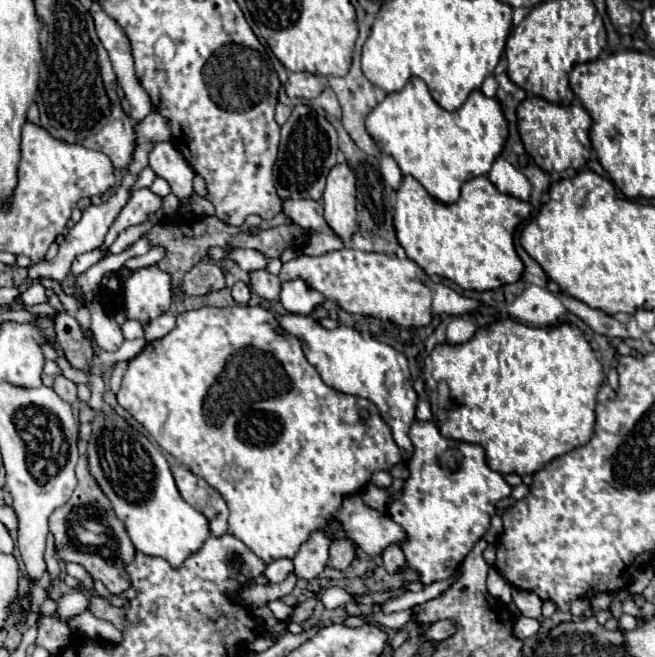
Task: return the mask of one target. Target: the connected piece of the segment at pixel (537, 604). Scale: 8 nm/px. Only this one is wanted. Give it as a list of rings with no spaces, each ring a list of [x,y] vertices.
[[[513,588],[513,602],[519,606],[521,614],[523,616],[535,616],[539,618],[541,616],[541,598],[533,592],[527,592],[527,590],[519,590],[519,588]]]

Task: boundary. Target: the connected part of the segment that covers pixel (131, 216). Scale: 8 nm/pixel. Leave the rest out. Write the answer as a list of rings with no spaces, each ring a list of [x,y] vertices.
[[[139,188],[133,192],[131,200],[127,202],[127,206],[121,210],[121,214],[117,216],[115,224],[111,224],[107,236],[105,236],[105,242],[101,246],[101,252],[103,256],[109,254],[109,246],[115,242],[115,238],[127,230],[129,226],[133,224],[141,224],[145,222],[151,214],[155,214],[159,208],[161,208],[161,198],[157,194],[153,194],[149,188]]]

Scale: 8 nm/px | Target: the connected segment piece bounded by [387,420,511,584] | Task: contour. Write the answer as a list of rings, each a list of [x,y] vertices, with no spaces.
[[[415,420],[409,438],[415,446],[415,454],[407,462],[411,476],[403,486],[401,498],[389,504],[387,514],[409,534],[401,546],[407,566],[419,572],[423,584],[431,584],[455,574],[477,540],[487,532],[497,502],[511,496],[511,486],[503,474],[487,466],[481,446],[445,438],[435,422]]]

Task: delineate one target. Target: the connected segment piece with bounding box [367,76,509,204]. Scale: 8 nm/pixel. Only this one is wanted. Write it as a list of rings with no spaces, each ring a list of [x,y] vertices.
[[[417,76],[409,78],[409,82],[399,92],[387,94],[387,98],[371,110],[371,114],[367,116],[367,132],[377,142],[381,142],[381,150],[385,154],[395,158],[403,174],[411,174],[433,198],[445,204],[453,204],[459,198],[461,186],[467,180],[485,176],[491,170],[491,164],[501,154],[509,136],[507,120],[501,112],[501,104],[495,98],[487,98],[481,90],[473,90],[459,110],[447,112],[431,98],[427,84]]]

